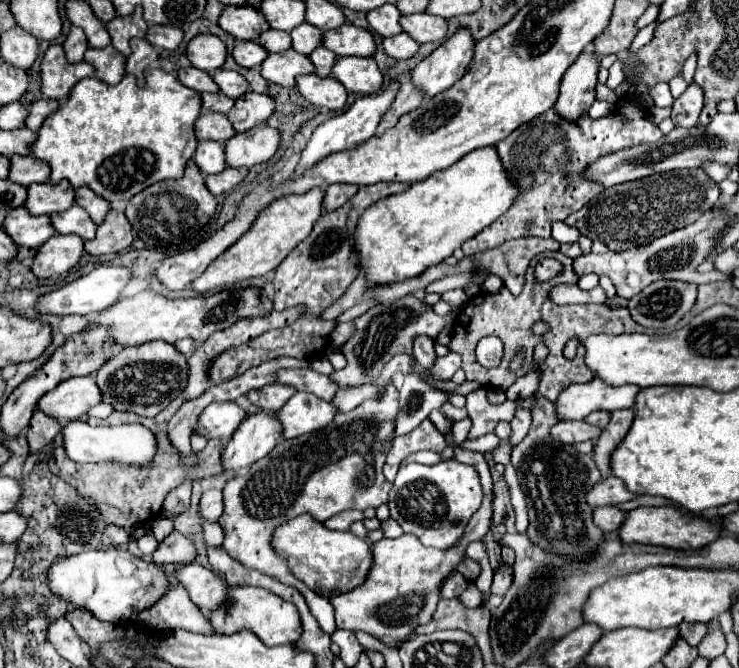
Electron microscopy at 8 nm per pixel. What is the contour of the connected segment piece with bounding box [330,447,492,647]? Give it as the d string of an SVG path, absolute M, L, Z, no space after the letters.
M454 447L454 457L460 463L472 465L480 479L484 489L484 501L482 507L472 515L466 533L462 541L452 549L434 549L424 547L414 535L402 535L398 539L382 539L372 543L372 567L368 571L368 579L364 583L344 595L334 595L330 601L336 609L336 627L338 629L350 629L350 631L366 631L374 637L378 637L382 643L390 647L398 647L398 639L408 639L410 633L418 623L430 621L430 617L436 611L436 605L440 601L440 583L444 577L448 577L456 565L464 559L464 549L470 541L482 539L492 525L492 477L486 459L482 453L464 451L460 447Z

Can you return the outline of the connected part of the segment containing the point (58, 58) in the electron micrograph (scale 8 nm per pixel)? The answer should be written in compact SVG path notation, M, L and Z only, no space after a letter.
M62 45L48 47L42 59L42 95L48 99L68 99L72 87L84 79L92 77L94 67L86 61L68 63Z

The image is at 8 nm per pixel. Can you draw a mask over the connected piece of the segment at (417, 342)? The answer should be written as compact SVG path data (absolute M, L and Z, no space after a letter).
M418 335L414 339L414 351L412 351L416 363L420 367L432 367L436 353L434 353L434 339L428 335Z

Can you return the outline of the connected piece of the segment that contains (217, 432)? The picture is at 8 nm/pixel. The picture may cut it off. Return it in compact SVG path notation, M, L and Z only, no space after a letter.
M234 401L212 403L200 413L194 425L194 433L206 439L230 439L244 417L246 411Z

